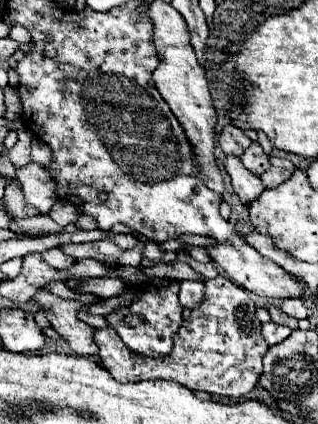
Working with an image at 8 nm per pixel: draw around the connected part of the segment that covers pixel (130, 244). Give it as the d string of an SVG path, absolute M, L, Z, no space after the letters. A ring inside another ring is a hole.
M117 234L115 238L113 238L113 242L115 244L119 244L121 246L121 250L131 250L131 248L135 248L137 246L137 238L133 236L133 234Z

